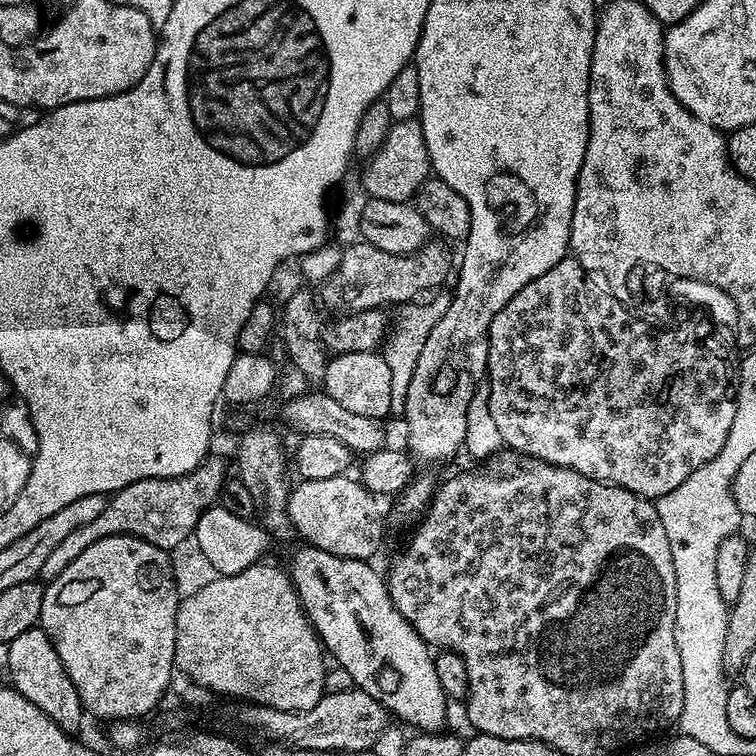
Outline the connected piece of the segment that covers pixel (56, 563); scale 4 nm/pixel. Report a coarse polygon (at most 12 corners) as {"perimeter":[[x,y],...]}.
{"perimeter":[[204,460],[173,480],[146,478],[108,496],[102,514],[46,558],[41,581],[111,536],[165,550],[189,543],[230,473]]}

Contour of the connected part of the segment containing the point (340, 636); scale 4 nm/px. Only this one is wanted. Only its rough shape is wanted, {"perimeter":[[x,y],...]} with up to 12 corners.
{"perimeter":[[311,546],[292,585],[327,655],[420,732],[449,701],[367,560]]}

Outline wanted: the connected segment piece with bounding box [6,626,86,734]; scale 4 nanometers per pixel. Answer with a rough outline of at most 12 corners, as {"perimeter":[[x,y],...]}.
{"perimeter":[[37,626],[10,642],[6,675],[63,732],[86,713]]}

